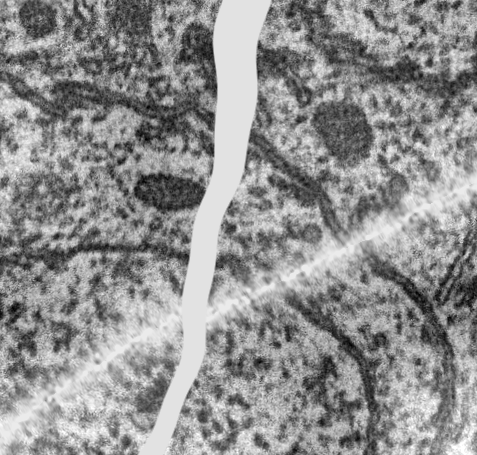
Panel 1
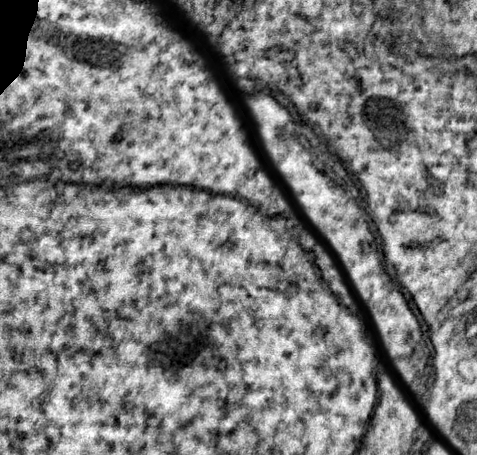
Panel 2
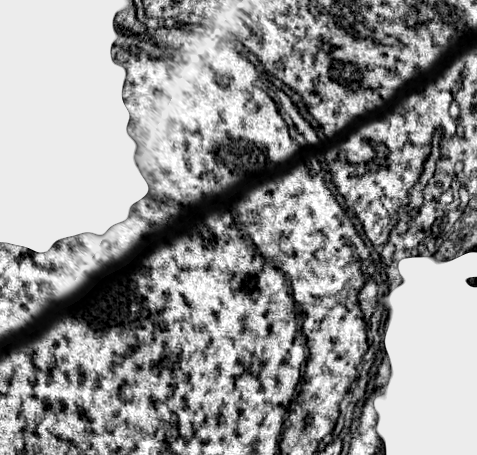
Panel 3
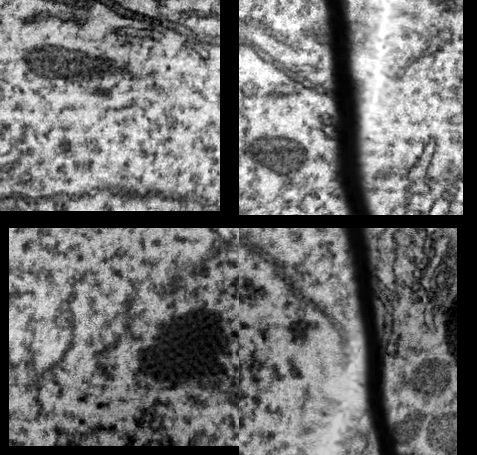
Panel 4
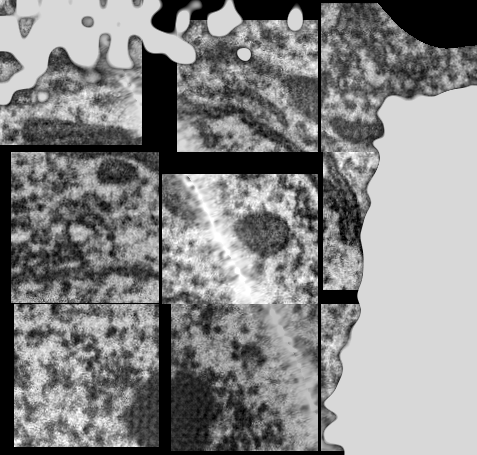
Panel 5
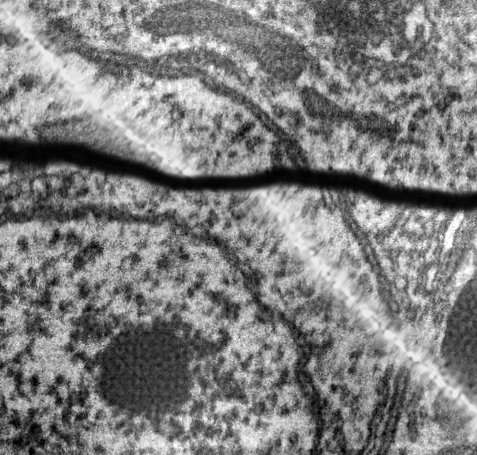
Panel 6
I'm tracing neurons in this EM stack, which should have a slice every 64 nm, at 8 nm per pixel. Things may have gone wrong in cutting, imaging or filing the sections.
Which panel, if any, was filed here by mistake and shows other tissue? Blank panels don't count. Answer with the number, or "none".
none

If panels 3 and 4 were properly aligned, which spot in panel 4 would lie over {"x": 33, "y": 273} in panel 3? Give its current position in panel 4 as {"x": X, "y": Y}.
{"x": 78, "y": 264}

